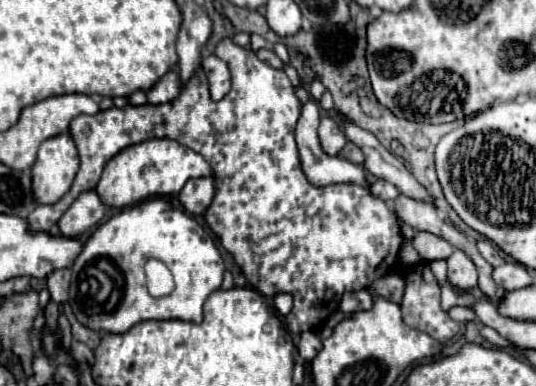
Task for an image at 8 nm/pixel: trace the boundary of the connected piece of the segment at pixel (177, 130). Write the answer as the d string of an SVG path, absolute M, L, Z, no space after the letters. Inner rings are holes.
M230 39L218 43L216 55L228 65L232 73L232 89L220 101L210 99L206 75L202 69L198 69L174 101L162 105L146 103L140 107L126 105L122 109L112 107L96 115L78 115L70 123L70 135L80 155L80 169L76 173L76 179L70 191L58 203L38 205L28 215L30 225L34 225L34 229L50 229L80 193L90 191L98 185L102 167L110 157L114 157L114 153L146 139L168 137L194 149L210 163L214 171L216 195L212 205L204 213L204 221L216 233L222 247L234 255L248 283L264 295L276 295L278 291L286 291L294 297L294 307L286 317L286 325L290 333L300 335L302 331L320 329L330 319L330 315L338 311L340 299L346 291L360 291L370 287L376 279L388 273L402 273L406 279L404 299L400 305L404 323L408 327L428 333L440 343L452 339L454 321L438 305L440 283L436 281L428 263L418 263L410 267L400 265L400 247L404 243L404 237L390 207L382 199L372 197L366 189L354 183L314 187L306 181L300 169L298 149L294 141L294 129L302 113L302 103L298 101L286 73L272 69L270 65L260 61L252 49L238 47Z

